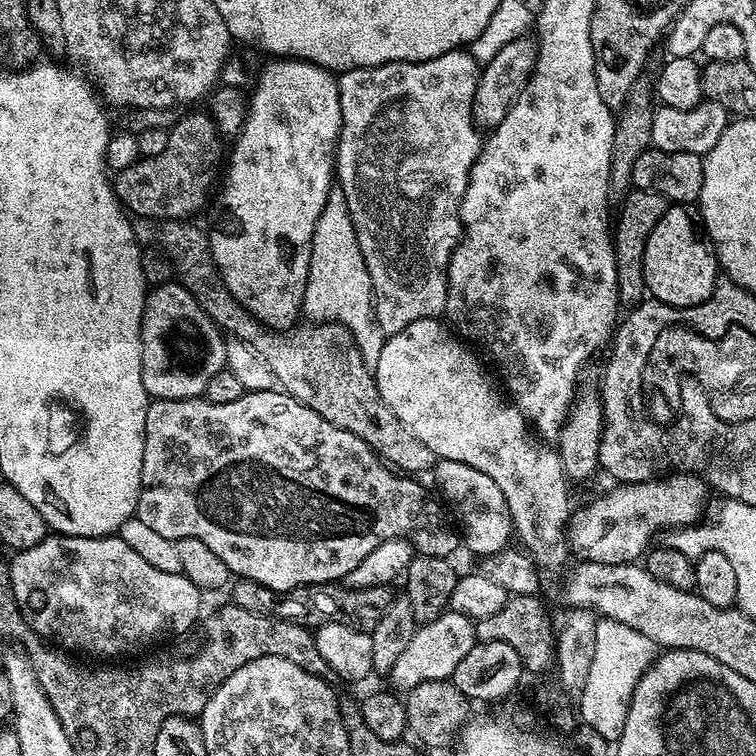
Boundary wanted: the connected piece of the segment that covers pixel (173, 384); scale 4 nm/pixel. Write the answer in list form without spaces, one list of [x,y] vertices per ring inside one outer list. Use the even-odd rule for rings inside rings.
[[[179,282],[155,285],[147,293],[140,323],[142,386],[153,400],[203,397],[210,378],[225,368],[225,333]]]

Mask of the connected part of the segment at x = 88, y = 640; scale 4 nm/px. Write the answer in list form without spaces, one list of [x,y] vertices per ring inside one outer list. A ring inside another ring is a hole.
[[[49,534],[44,537],[42,542],[38,542],[38,546],[30,546],[30,550],[17,552],[11,558],[13,559],[10,560],[12,589],[14,590],[14,598],[18,602],[18,610],[22,614],[22,618],[28,623],[30,630],[34,630],[39,636],[43,636],[45,640],[55,642],[73,653],[85,652],[88,656],[124,656],[127,652],[138,651],[147,640],[152,640],[155,636],[162,635],[167,628],[172,632],[190,631],[192,623],[200,616],[202,590],[198,586],[194,586],[194,582],[190,582],[190,578],[186,578],[181,572],[167,572],[150,566],[150,562],[145,562],[135,550],[130,550],[130,546],[126,546],[126,542],[122,542],[119,535],[116,534],[110,536],[62,536]]]

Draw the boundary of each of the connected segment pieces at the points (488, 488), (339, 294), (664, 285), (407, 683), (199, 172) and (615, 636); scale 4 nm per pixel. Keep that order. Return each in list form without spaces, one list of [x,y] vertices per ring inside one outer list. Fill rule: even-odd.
[[[437,459],[430,476],[436,479],[441,492],[439,495],[450,512],[452,507],[451,515],[462,533],[465,549],[468,547],[470,551],[477,552],[477,557],[483,558],[509,547],[514,536],[512,515],[510,506],[506,506],[506,498],[502,498],[502,490],[498,490],[494,478],[482,474],[482,470],[474,470],[474,466],[466,466],[466,462],[442,459]]]
[[[334,190],[328,196],[312,235],[312,257],[302,312],[305,317],[308,315],[307,319],[312,322],[331,322],[346,326],[365,364],[376,365],[386,337],[376,324],[370,274],[360,253],[346,198],[339,190]]]
[[[672,204],[666,214],[662,214],[658,226],[654,226],[650,242],[646,242],[644,287],[647,295],[666,306],[689,308],[710,298],[717,279],[716,248],[704,231],[704,220],[700,216],[699,207]]]
[[[446,610],[438,618],[428,624],[417,627],[416,632],[407,643],[406,650],[398,657],[398,662],[390,673],[391,687],[396,690],[407,690],[422,682],[447,680],[454,674],[454,666],[470,654],[470,650],[478,643],[474,620],[451,610]]]
[[[196,112],[193,116],[182,117],[177,122],[176,129],[173,127],[169,131],[166,150],[162,150],[162,154],[141,156],[140,161],[133,168],[127,168],[115,173],[114,187],[116,196],[133,217],[145,216],[148,220],[156,220],[155,222],[188,220],[195,217],[192,215],[203,210],[208,195],[210,195],[209,200],[213,195],[212,183],[215,182],[216,175],[218,175],[217,180],[221,175],[222,165],[226,160],[226,144],[224,148],[223,142],[225,143],[222,139],[221,130],[211,115],[204,113],[203,116],[202,113]]]
[[[597,619],[594,658],[590,667],[590,676],[586,681],[578,699],[580,706],[579,719],[587,727],[598,730],[602,738],[610,742],[620,739],[622,726],[626,722],[628,703],[634,692],[634,686],[642,674],[658,655],[658,645],[646,634],[638,634],[638,630],[630,630],[630,626],[622,626],[622,622]]]

